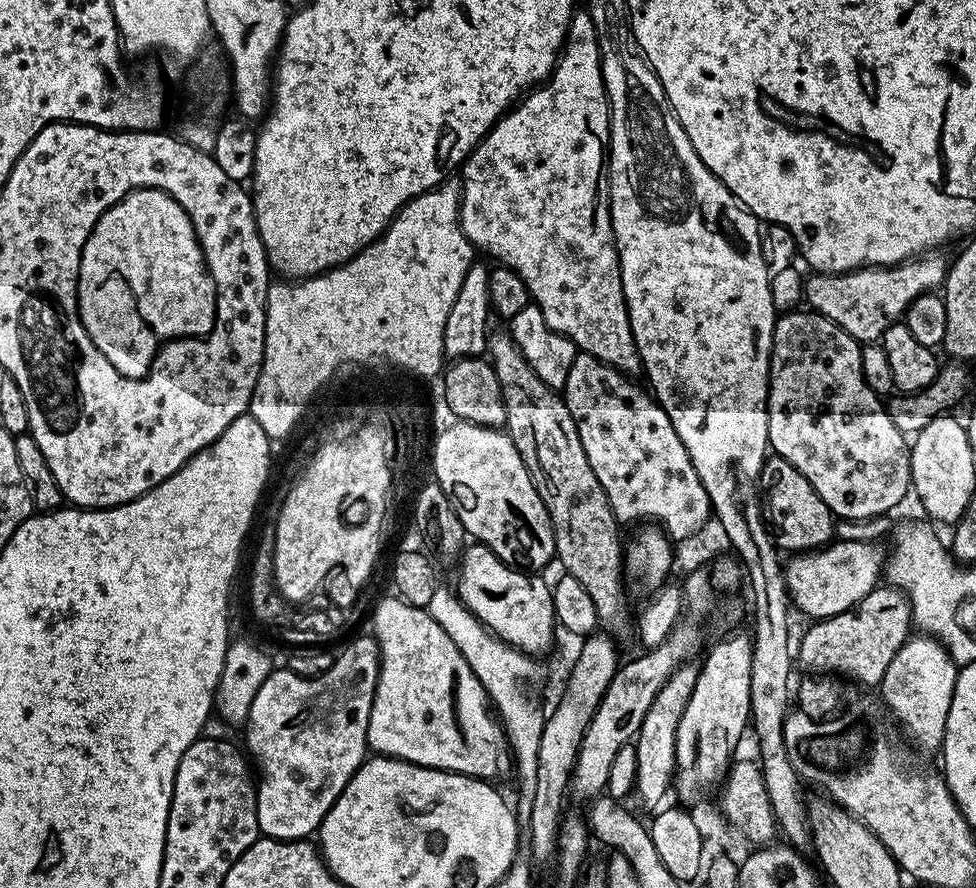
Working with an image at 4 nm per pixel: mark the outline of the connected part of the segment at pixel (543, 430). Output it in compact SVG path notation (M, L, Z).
M493 331L489 335L486 356L494 374L498 374L498 386L506 406L506 431L552 523L555 559L558 564L560 560L563 571L573 576L586 589L586 594L590 594L599 627L623 642L631 632L633 635L634 624L628 621L628 602L624 598L626 573L622 540L620 544L621 529L610 510L606 490L598 486L598 478L594 478L594 470L590 470L586 462L586 450L582 450L578 426L574 426L574 418L570 418L563 395L546 386L546 382L534 374L530 362L526 362L522 350L518 350L507 331Z

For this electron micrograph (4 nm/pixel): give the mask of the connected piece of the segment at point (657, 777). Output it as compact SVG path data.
M678 666L670 674L670 678L658 690L650 710L646 710L646 718L642 722L638 733L636 745L636 786L634 789L635 799L640 799L644 808L655 809L660 799L667 792L674 782L674 771L676 768L676 730L678 722L686 706L690 702L690 694L696 685L695 667Z

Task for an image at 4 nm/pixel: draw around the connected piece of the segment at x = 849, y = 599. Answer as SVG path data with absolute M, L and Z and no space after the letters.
M864 540L829 542L823 548L793 555L783 569L784 587L789 601L800 612L816 620L826 620L834 614L850 610L866 594L878 587L882 578L882 552Z

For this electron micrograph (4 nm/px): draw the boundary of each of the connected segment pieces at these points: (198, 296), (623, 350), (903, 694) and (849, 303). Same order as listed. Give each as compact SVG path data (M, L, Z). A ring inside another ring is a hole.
M137 188L98 218L76 269L76 306L86 334L106 354L106 362L135 380L152 369L156 353L169 340L208 335L216 321L216 287L192 220L173 196L157 188Z
M577 10L572 14L572 25L568 28L568 36L564 39L562 55L557 59L556 68L543 84L531 89L513 107L496 121L494 127L484 135L484 139L472 149L471 156L464 161L462 173L462 191L460 194L460 225L471 242L473 249L493 256L505 268L514 271L526 282L531 303L542 310L542 318L558 334L575 342L579 351L598 358L603 364L617 368L629 378L641 375L640 355L634 342L634 334L630 330L628 307L624 301L622 278L620 277L620 259L616 253L616 239L612 233L612 210L608 202L608 146L610 143L610 113L608 111L608 95L604 89L602 66L600 65L600 47L596 37L596 27L586 10Z
M923 634L905 640L898 654L894 654L890 666L886 666L886 674L878 685L879 699L891 719L908 728L920 748L939 749L943 745L957 671L958 666L944 645Z
M924 254L919 258L905 260L902 264L891 266L869 266L857 268L855 272L822 272L812 274L812 277L805 279L803 299L808 300L807 307L811 311L818 312L820 315L830 318L846 334L850 334L855 340L861 342L876 342L883 337L883 334L891 324L897 323L905 315L905 312L916 298L924 293L931 293L939 289L944 283L944 278L948 274L950 267L949 261L943 260L940 254Z

